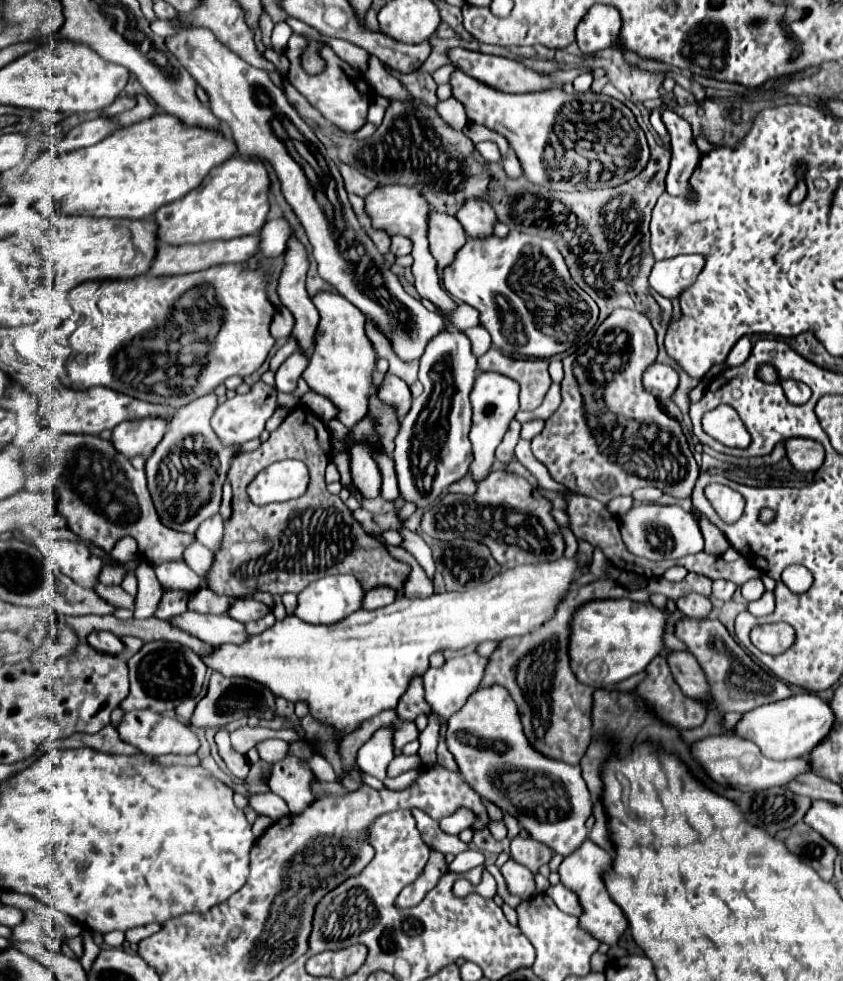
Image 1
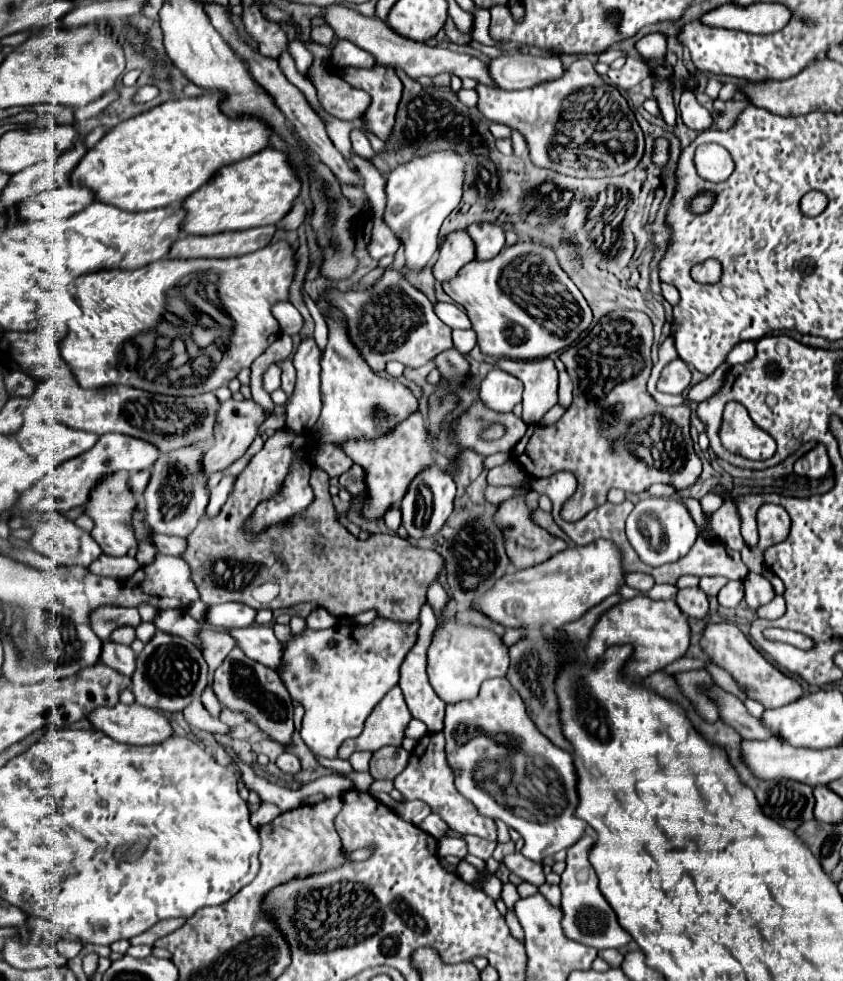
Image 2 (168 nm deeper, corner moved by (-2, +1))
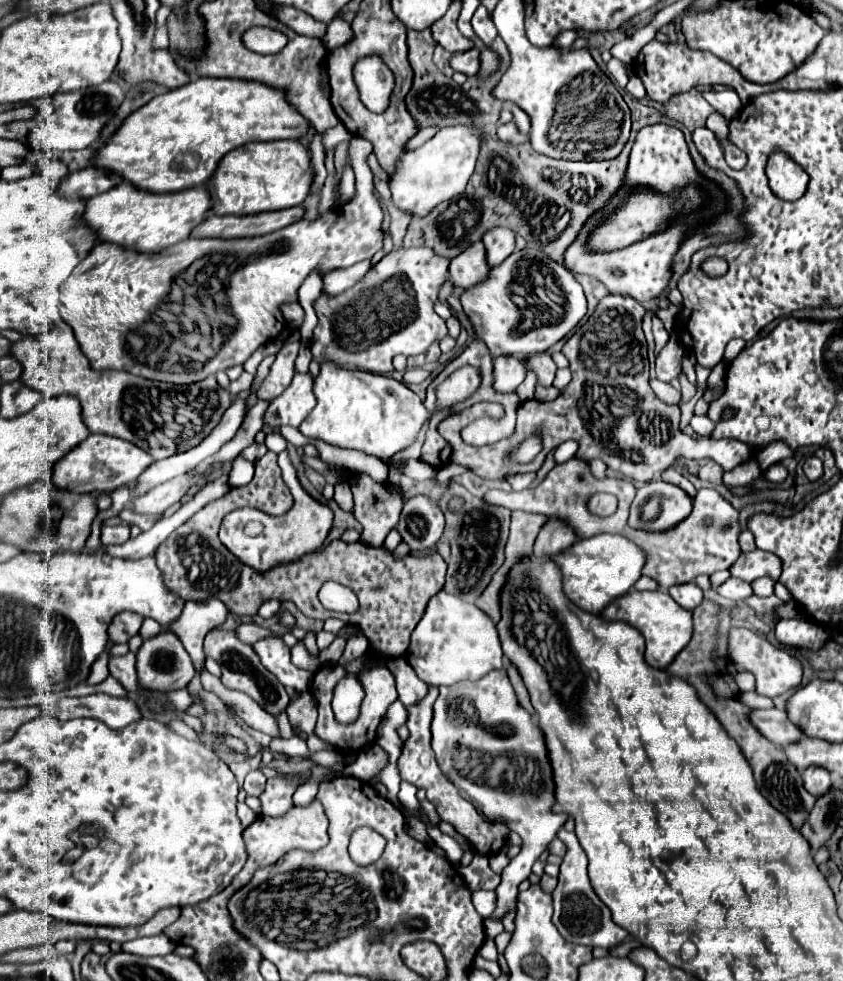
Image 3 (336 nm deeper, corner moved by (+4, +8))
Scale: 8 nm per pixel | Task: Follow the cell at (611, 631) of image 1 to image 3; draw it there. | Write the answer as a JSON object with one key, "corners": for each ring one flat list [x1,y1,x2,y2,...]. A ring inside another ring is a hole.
{"corners":[[633,590,629,594,621,596,621,600,613,600,613,604,609,604,609,608,605,608,605,612,601,616,605,620,623,620,623,622,629,622,631,626,639,628,647,642,647,650,645,650,647,664,651,664,653,668,667,668,675,660,675,656,689,644,689,640,693,636,691,612,681,608,663,590,655,590,655,592]]}

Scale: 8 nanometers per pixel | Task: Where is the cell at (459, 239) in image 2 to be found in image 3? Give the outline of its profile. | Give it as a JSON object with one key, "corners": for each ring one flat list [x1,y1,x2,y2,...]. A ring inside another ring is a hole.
{"corners":[[473,244,465,252,461,252,461,256,451,260,449,276,457,288,465,290,465,288,471,288,471,286,487,280,489,270,491,268,485,258,485,246]]}

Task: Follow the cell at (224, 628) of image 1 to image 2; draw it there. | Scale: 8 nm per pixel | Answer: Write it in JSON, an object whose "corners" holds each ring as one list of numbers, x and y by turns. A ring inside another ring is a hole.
{"corners":[[241,627,229,629,229,635,237,641,237,647,257,663,277,669,283,655,283,645,275,637,271,627]]}

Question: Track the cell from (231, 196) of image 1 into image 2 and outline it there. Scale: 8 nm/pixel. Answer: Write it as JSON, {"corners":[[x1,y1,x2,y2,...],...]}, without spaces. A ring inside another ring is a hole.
{"corners":[[263,149,247,159,221,167,207,185,203,185,181,203,185,211,183,233,215,235,273,225,291,209,299,187,301,183,295,177,293,167,287,163,287,155,277,149]]}

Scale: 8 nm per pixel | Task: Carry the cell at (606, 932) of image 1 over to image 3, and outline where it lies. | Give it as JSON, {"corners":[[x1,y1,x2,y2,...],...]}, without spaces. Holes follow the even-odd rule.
{"corners":[[561,828,557,832,557,838,567,844,567,854,561,864,561,874,559,874,559,884,553,892,555,900,555,914,553,914,553,924,561,932,561,936,567,942,573,944,587,944,587,946,601,946,601,948,615,948,627,938,627,930,617,926,611,920,609,908,595,896,589,876,587,876,587,856,575,836,575,832,567,832]]}

